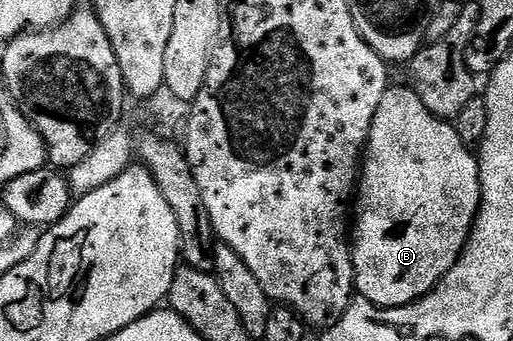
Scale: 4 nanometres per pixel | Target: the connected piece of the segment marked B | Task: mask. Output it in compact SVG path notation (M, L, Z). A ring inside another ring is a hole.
M393 85L382 96L382 104L378 104L378 112L374 112L374 120L368 133L368 144L362 155L362 169L358 174L358 197L354 202L354 237L350 242L352 267L356 273L355 293L361 298L370 300L376 306L405 306L426 297L459 260L460 253L468 243L478 211L480 211L480 163L477 155L466 143L462 142L461 136L451 121L433 116L430 108L426 108L426 104L422 104L420 97L407 85Z

